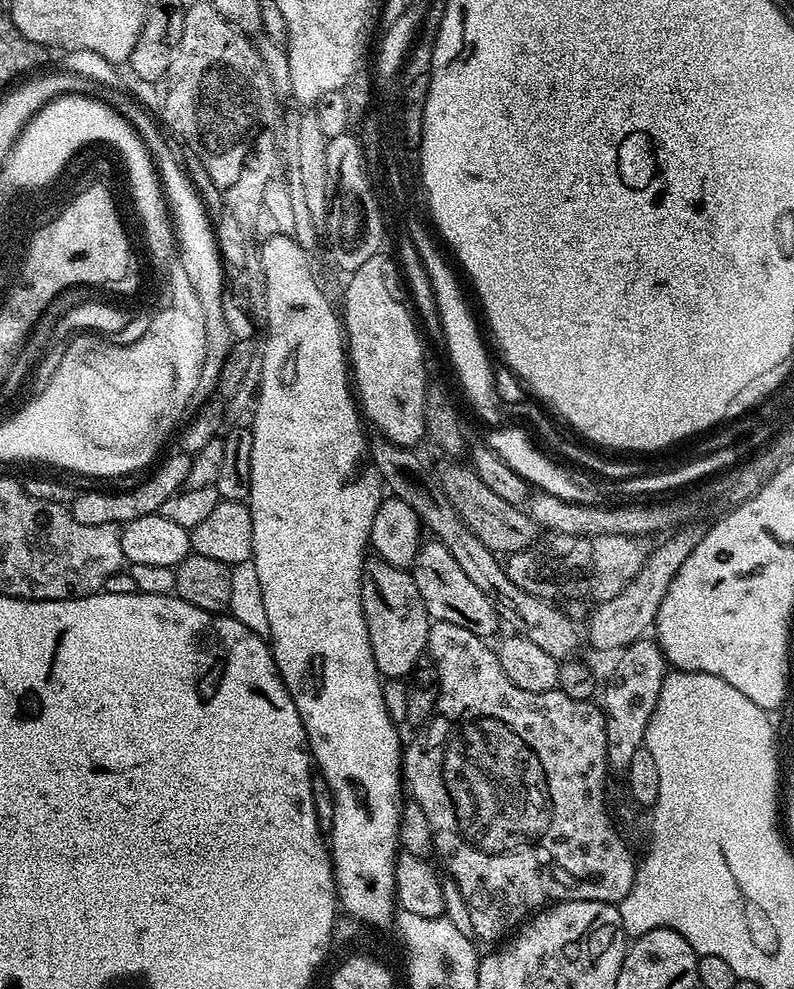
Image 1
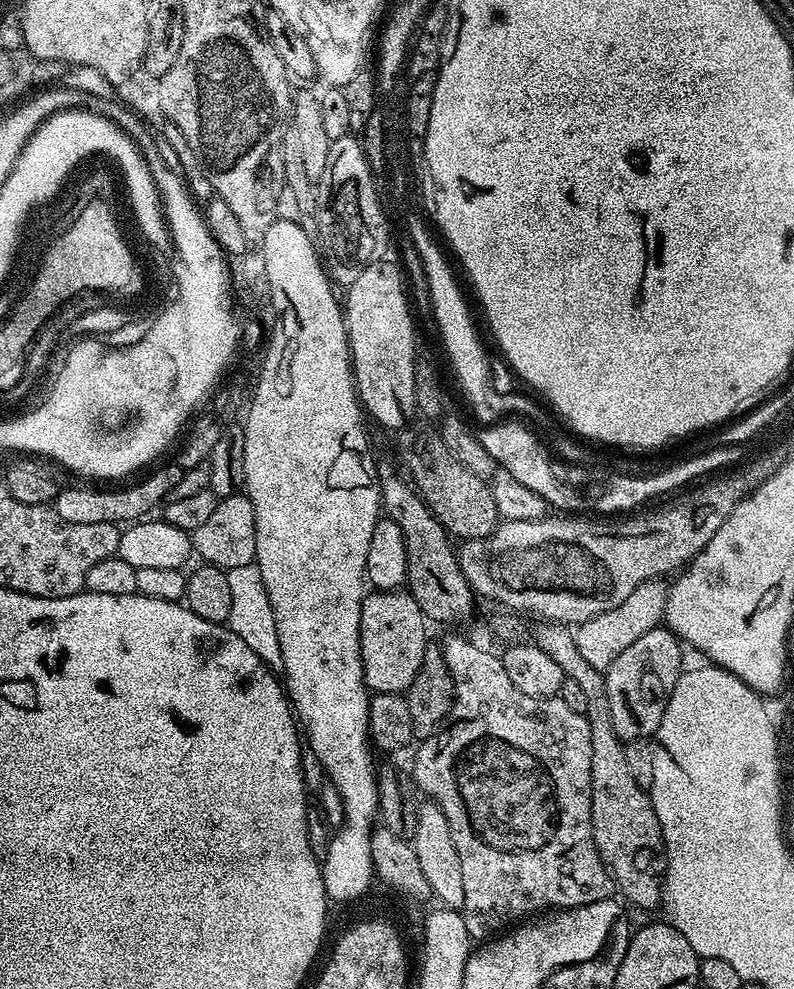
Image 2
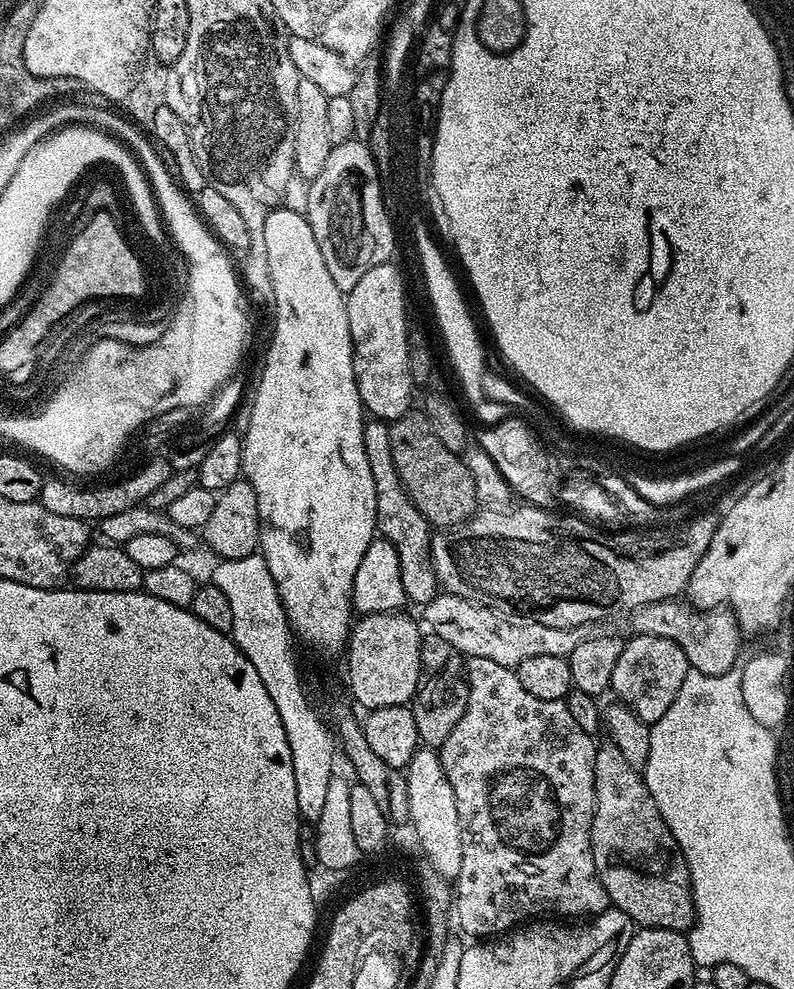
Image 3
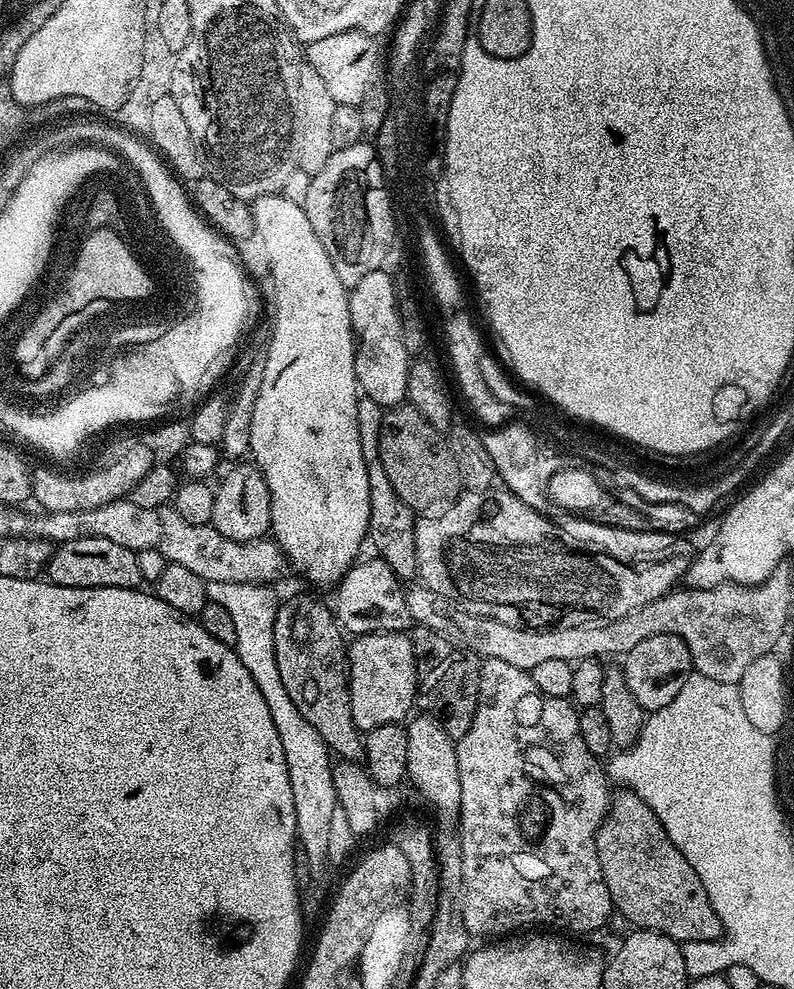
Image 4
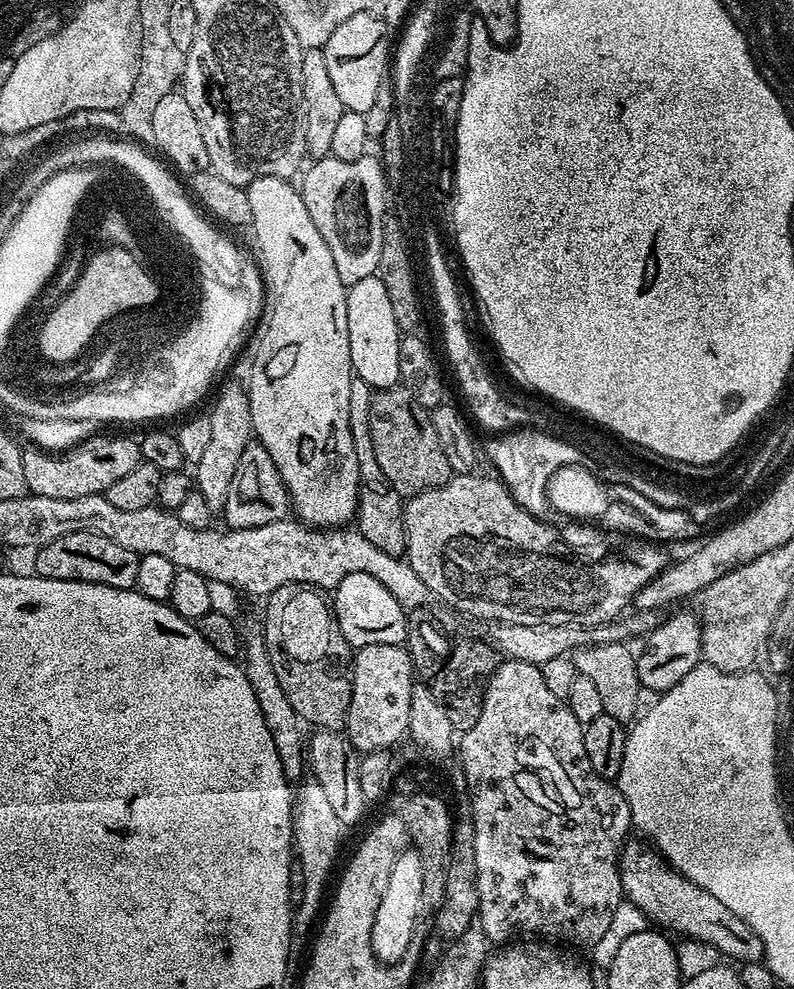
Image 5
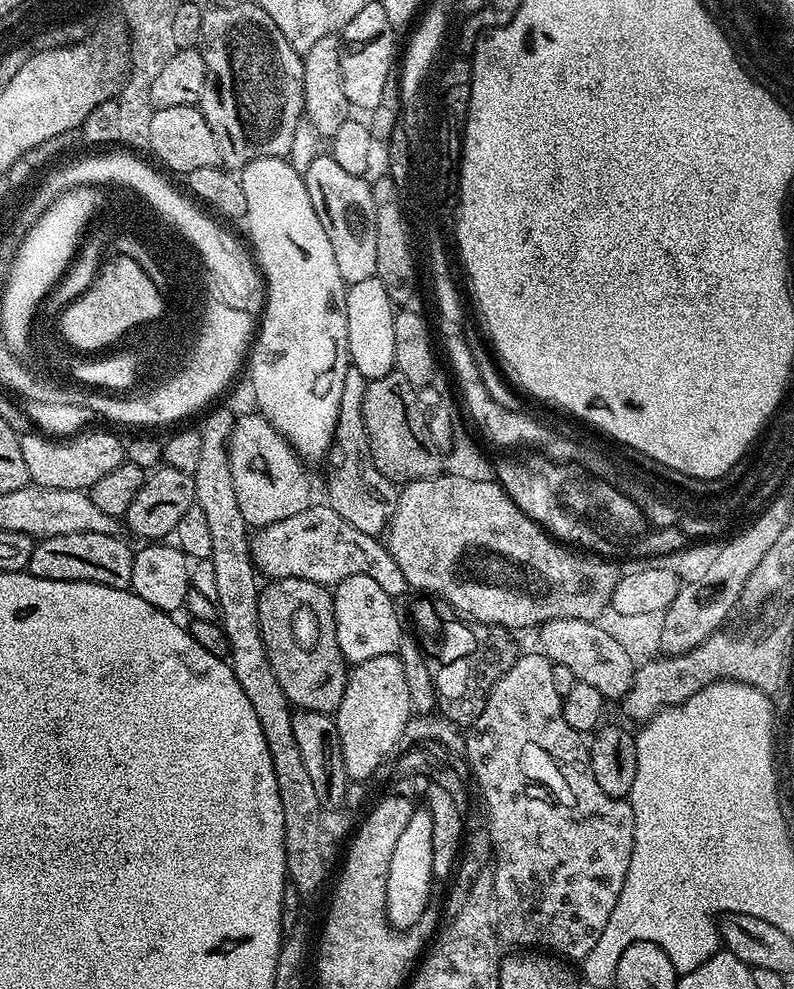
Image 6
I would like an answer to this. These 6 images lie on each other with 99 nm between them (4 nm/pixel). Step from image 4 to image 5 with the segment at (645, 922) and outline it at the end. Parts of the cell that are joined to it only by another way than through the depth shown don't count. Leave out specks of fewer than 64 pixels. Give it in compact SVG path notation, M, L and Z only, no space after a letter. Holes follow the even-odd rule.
M632 840L627 841L618 857L620 889L629 903L635 905L653 925L708 943L717 948L725 959L736 960L732 962L741 964L763 959L761 939L746 921L729 910L708 890L702 890L672 868L653 847L646 846Z

